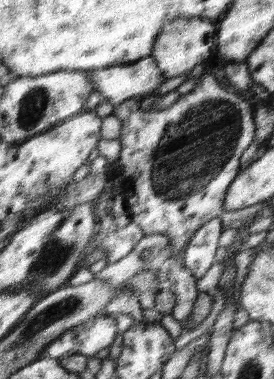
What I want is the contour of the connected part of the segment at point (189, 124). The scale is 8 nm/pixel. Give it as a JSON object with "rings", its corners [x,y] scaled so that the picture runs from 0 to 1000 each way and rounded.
{"rings":[[[759,177],[741,179],[737,198],[726,203],[726,224],[712,230],[712,235],[697,237],[682,248],[653,253],[653,261],[606,290],[540,290],[522,293],[507,288],[504,264],[478,264],[442,269],[442,277],[416,280],[416,290],[409,303],[423,311],[434,311],[445,325],[445,346],[438,354],[438,377],[445,385],[445,398],[438,401],[438,422],[434,433],[442,433],[442,472],[449,478],[445,493],[445,517],[456,530],[456,559],[478,573],[478,588],[493,588],[507,594],[526,609],[529,620],[540,617],[573,617],[573,615],[602,615],[624,633],[631,633],[631,657],[628,675],[617,681],[631,694],[624,704],[613,710],[613,741],[602,765],[639,778],[642,805],[628,813],[624,834],[646,844],[653,852],[668,852],[668,847],[682,847],[690,842],[690,831],[697,831],[697,821],[715,794],[715,786],[726,781],[730,755],[719,749],[719,736],[697,723],[693,712],[675,707],[675,699],[664,697],[661,683],[635,686],[635,675],[650,670],[650,665],[668,654],[672,644],[682,644],[682,633],[693,633],[697,623],[708,620],[708,612],[737,594],[748,591],[759,580],[774,575],[792,575],[821,559],[818,530],[825,522],[828,501],[836,501],[836,491],[865,470],[865,459],[872,456],[872,412],[894,401],[894,391],[916,380],[916,369],[923,369],[923,359],[934,359],[931,348],[931,325],[923,322],[923,296],[916,296],[916,280],[909,274],[894,274],[894,264],[887,264],[887,253],[865,253],[865,237],[843,232],[814,232],[821,222],[814,216],[799,216],[785,195],[777,195],[777,182],[770,185]]]}

